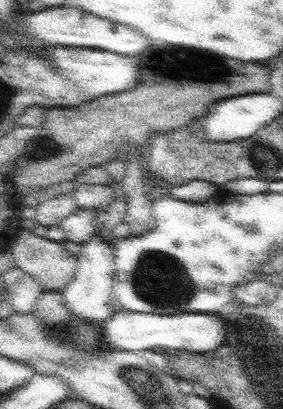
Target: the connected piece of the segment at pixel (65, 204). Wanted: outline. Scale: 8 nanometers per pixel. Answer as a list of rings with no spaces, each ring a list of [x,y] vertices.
[[[73,191],[48,199],[36,207],[35,223],[45,227],[61,225],[72,213],[78,210],[77,200]]]

